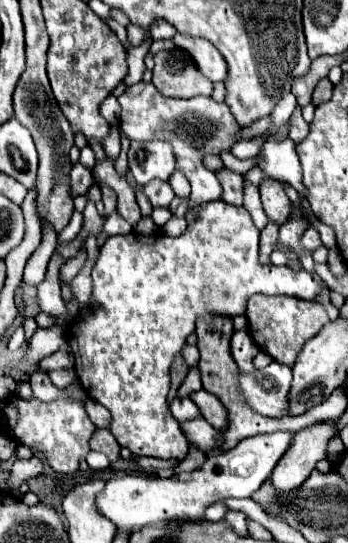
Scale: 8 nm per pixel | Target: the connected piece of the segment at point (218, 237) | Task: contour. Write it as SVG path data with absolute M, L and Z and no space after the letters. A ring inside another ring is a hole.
M215 201L215 203L205 203L199 207L199 217L195 223L189 223L187 233L181 237L167 237L163 233L155 233L151 235L151 245L149 239L143 235L115 235L109 237L103 245L103 251L99 255L99 269L93 269L93 291L91 291L91 303L89 309L81 311L78 319L70 326L70 333L67 332L67 343L75 355L75 371L79 373L79 381L83 385L83 389L89 393L91 399L95 399L97 403L101 403L109 413L111 413L111 425L109 431L113 433L113 437L117 439L117 443L121 447L127 447L135 457L155 457L155 459L185 459L187 451L189 451L189 443L179 427L179 421L173 419L169 407L167 407L167 395L171 389L171 365L175 361L175 357L181 353L181 347L185 345L185 339L189 333L195 331L195 321L199 317L237 317L237 315L245 315L245 307L247 307L247 299L251 295L263 293L263 295L291 295L291 297L299 297L299 299L315 299L319 293L319 277L307 273L305 269L295 271L289 267L275 267L275 265L263 265L259 261L259 229L255 227L249 211L245 207L237 207L237 205L229 205L225 201Z

